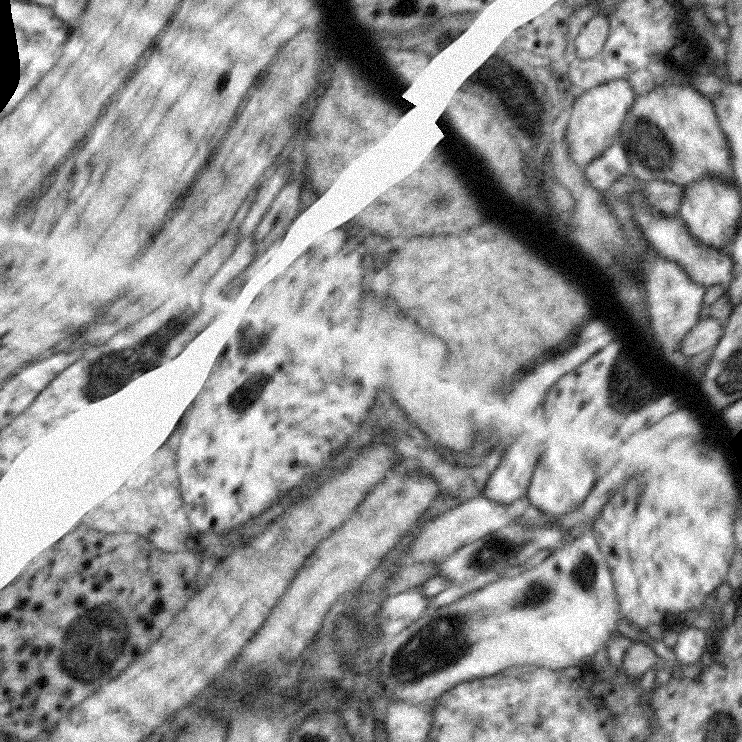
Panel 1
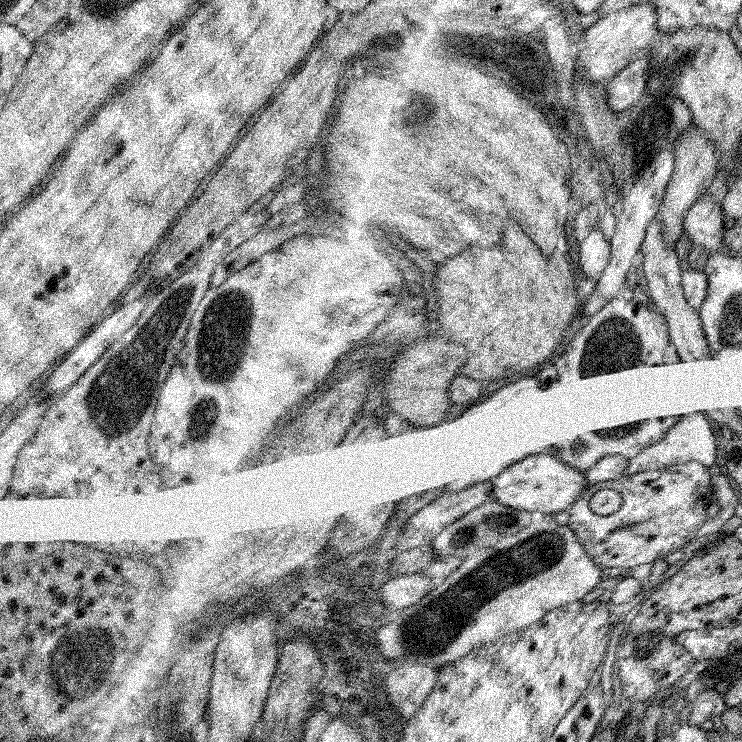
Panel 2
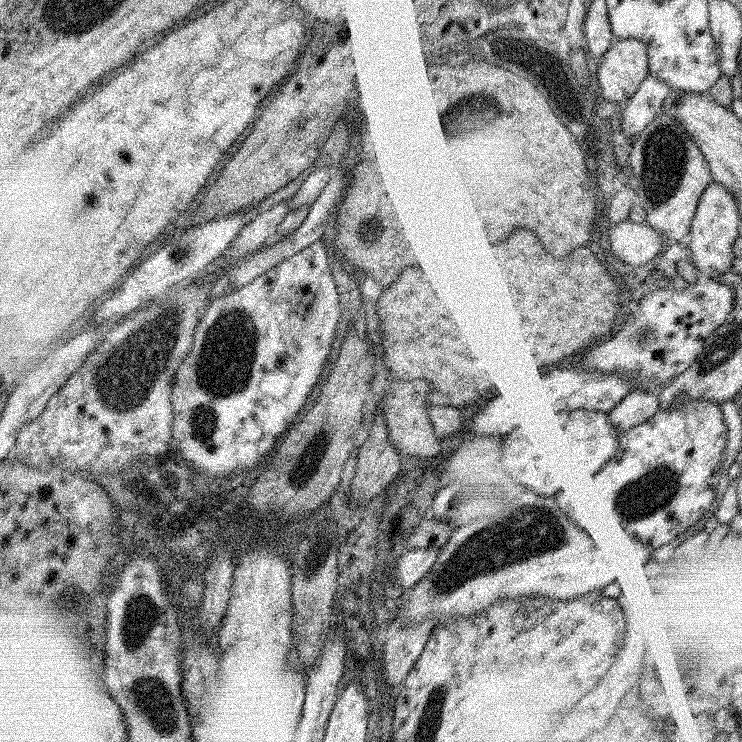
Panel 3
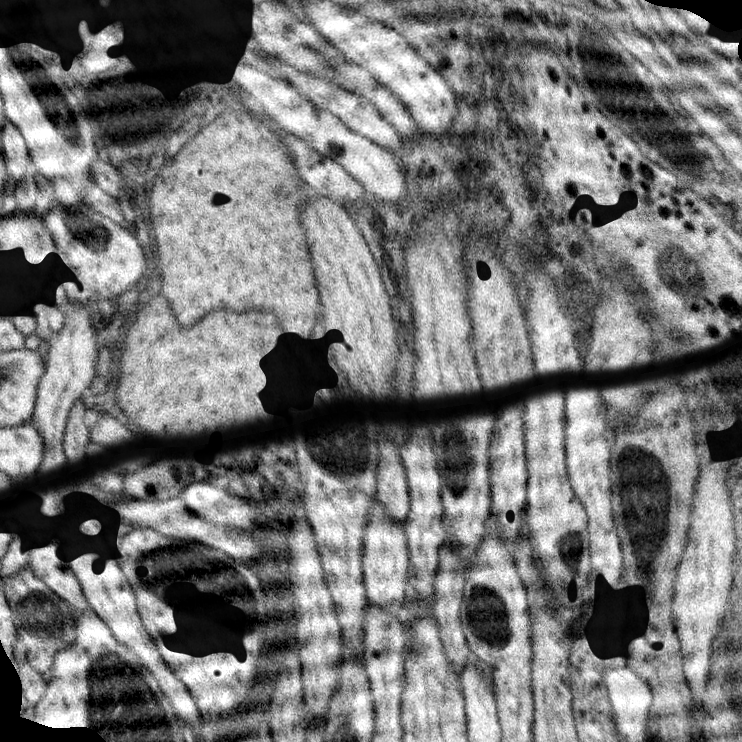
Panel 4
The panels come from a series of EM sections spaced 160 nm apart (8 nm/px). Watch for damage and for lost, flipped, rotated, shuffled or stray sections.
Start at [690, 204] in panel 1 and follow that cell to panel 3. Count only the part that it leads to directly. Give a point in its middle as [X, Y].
[714, 230]

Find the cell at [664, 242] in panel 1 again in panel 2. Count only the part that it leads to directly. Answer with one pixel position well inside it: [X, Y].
[702, 222]

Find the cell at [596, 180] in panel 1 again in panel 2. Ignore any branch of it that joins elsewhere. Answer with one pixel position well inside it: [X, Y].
[647, 169]

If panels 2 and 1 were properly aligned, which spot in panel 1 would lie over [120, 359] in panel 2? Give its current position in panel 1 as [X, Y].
[118, 353]

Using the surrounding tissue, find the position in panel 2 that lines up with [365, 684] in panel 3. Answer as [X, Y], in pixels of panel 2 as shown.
[382, 674]

